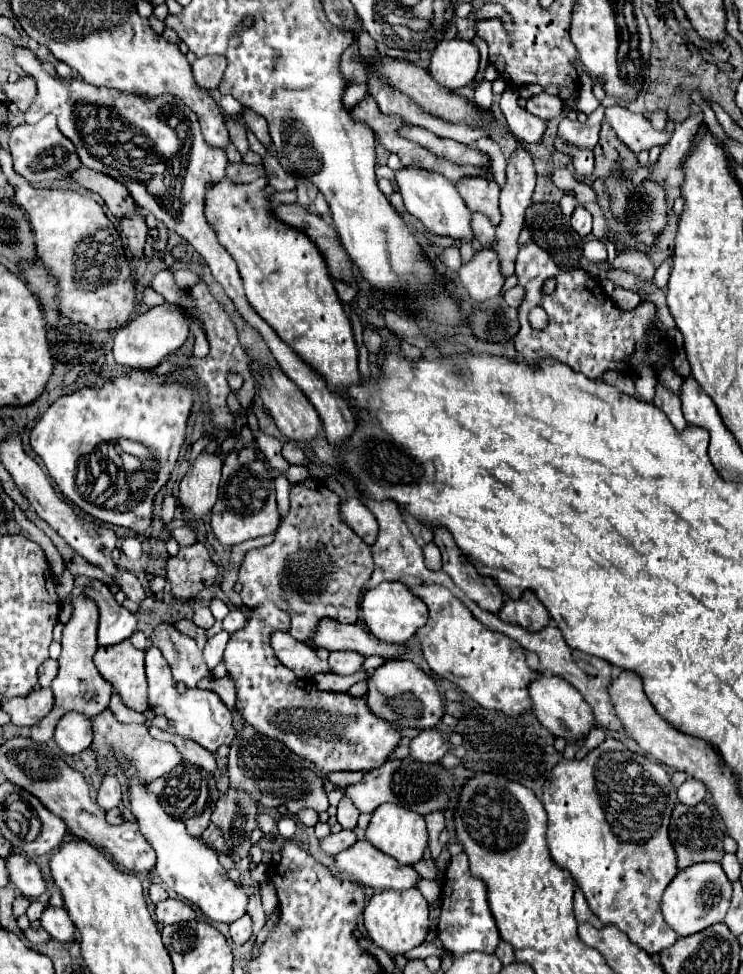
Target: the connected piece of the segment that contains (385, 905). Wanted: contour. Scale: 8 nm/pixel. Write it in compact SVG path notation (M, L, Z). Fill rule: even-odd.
M416 887L408 891L378 891L372 895L370 903L364 909L364 927L372 941L386 949L390 955L404 955L410 949L418 947L428 935L428 901Z

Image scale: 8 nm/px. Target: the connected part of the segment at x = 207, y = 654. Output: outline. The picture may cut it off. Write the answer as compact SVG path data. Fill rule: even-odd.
M220 631L218 635L214 635L212 639L206 641L206 647L204 647L204 663L210 669L214 669L222 661L222 653L224 653L224 649L228 645L228 639L230 639L230 635L226 631Z

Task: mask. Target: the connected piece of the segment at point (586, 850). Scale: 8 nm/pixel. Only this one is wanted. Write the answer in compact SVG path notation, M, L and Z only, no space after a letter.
M608 737L582 759L560 759L544 783L542 803L548 815L546 843L550 855L558 867L572 873L596 917L602 923L620 927L630 941L650 955L674 945L678 935L666 925L660 913L660 897L678 873L674 849L668 839L670 815L678 799L666 769L660 763L632 753L618 739Z

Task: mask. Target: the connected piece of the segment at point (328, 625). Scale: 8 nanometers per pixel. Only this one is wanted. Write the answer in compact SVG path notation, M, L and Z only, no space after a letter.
M330 617L316 625L316 631L306 639L306 645L314 649L324 647L328 651L350 649L366 657L380 655L384 659L394 659L404 651L400 645L382 645L382 641L374 641L374 637L370 637L370 633L366 633L360 625L344 625Z

